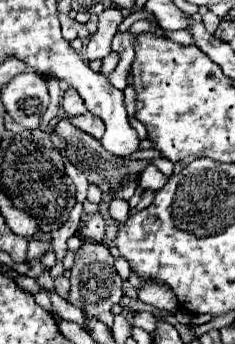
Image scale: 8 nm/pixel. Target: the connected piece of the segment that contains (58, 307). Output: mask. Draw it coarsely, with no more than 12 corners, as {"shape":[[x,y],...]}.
{"shape":[[57,293],[51,295],[53,315],[85,327],[85,313]]}

